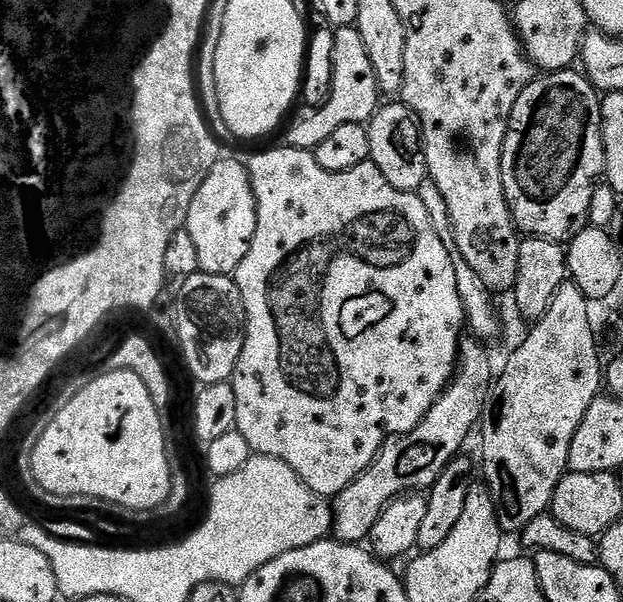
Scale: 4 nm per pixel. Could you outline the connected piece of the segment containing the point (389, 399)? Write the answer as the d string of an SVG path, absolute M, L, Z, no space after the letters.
M279 145L279 147L272 148L271 151L262 151L259 155L252 156L251 159L248 159L248 166L252 193L256 201L256 237L252 237L252 249L248 249L248 257L244 257L244 261L240 261L240 265L232 276L235 285L240 289L240 297L244 301L246 310L246 340L244 349L240 353L240 361L232 376L236 393L234 425L244 440L248 441L254 455L263 455L272 457L276 461L284 461L284 465L288 465L288 469L292 469L292 473L296 473L296 477L300 477L300 481L304 481L304 485L308 485L308 489L312 489L312 493L323 497L333 497L340 494L352 481L356 481L356 477L360 477L360 473L364 473L364 469L368 469L368 465L372 465L372 461L378 455L378 450L386 444L387 439L406 435L412 429L416 429L416 425L420 425L420 421L424 421L428 409L432 409L432 405L442 396L442 392L450 386L459 364L458 347L462 343L466 327L466 310L460 301L460 291L456 289L456 269L452 269L452 257L448 253L448 249L444 249L444 241L440 237L440 233L436 233L436 229L432 229L432 221L428 217L428 209L424 209L424 201L420 201L420 197L413 191L392 189L392 185L388 185L388 180L384 178L384 173L380 173L380 169L376 169L376 165L372 162L361 163L356 165L356 169L348 169L344 173L332 173L328 169L320 169L316 157L311 152Z

